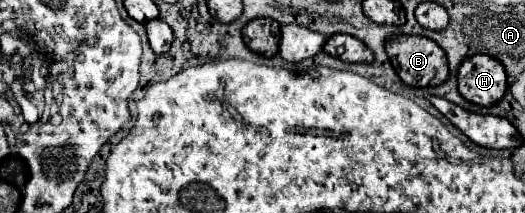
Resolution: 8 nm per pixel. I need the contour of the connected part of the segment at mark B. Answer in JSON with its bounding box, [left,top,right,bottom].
[385,36,449,86]

